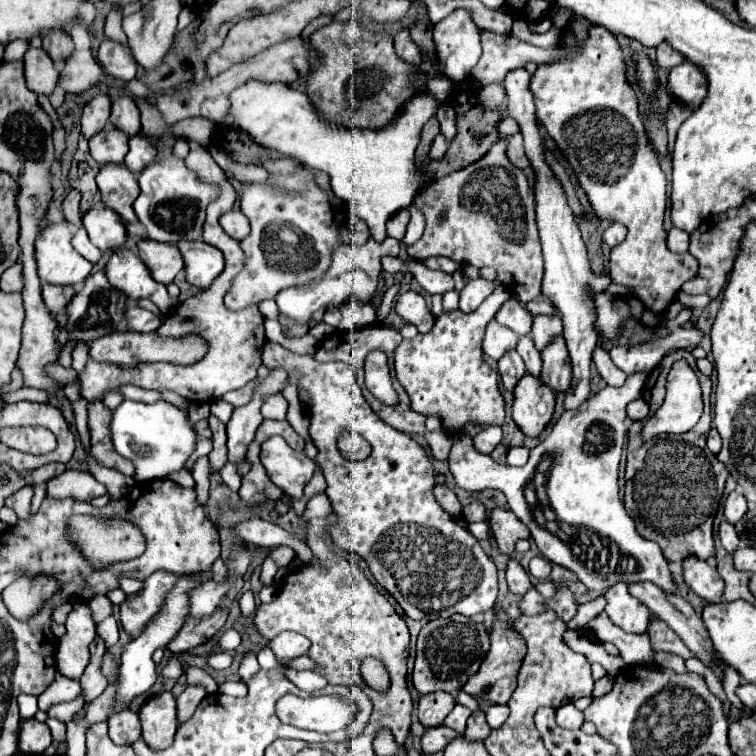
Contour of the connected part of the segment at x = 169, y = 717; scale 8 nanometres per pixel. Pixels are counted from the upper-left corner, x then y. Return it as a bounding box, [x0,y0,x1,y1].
[140,691,178,749]

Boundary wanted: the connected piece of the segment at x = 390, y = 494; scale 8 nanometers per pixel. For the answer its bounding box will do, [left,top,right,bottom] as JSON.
[262,341,498,621]

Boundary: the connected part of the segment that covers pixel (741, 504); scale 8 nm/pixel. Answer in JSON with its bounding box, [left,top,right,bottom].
[724,491,746,523]

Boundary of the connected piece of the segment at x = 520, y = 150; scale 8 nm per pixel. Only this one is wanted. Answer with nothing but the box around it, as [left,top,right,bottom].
[500,133,530,169]

